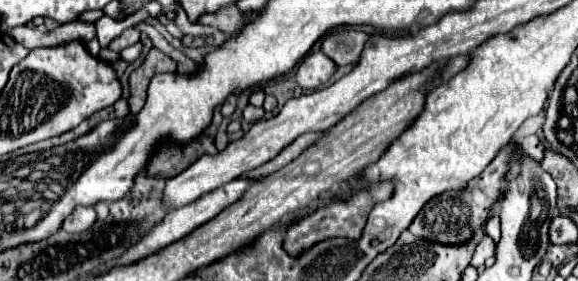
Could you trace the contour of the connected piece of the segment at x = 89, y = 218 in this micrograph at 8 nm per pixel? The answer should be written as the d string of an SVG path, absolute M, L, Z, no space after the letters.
M78 206L74 208L74 212L64 220L62 228L66 232L82 232L86 228L90 228L90 224L96 220L96 212L94 208L84 208L84 206Z

